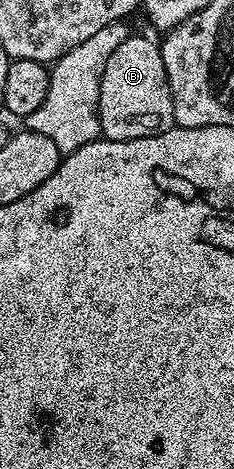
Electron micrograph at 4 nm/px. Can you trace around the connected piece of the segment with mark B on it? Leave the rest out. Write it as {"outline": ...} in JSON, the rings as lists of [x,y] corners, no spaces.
{"outline":[[[131,35],[105,64],[99,91],[101,131],[106,141],[130,141],[158,137],[174,128],[173,96],[163,65],[160,44],[149,37]]]}

